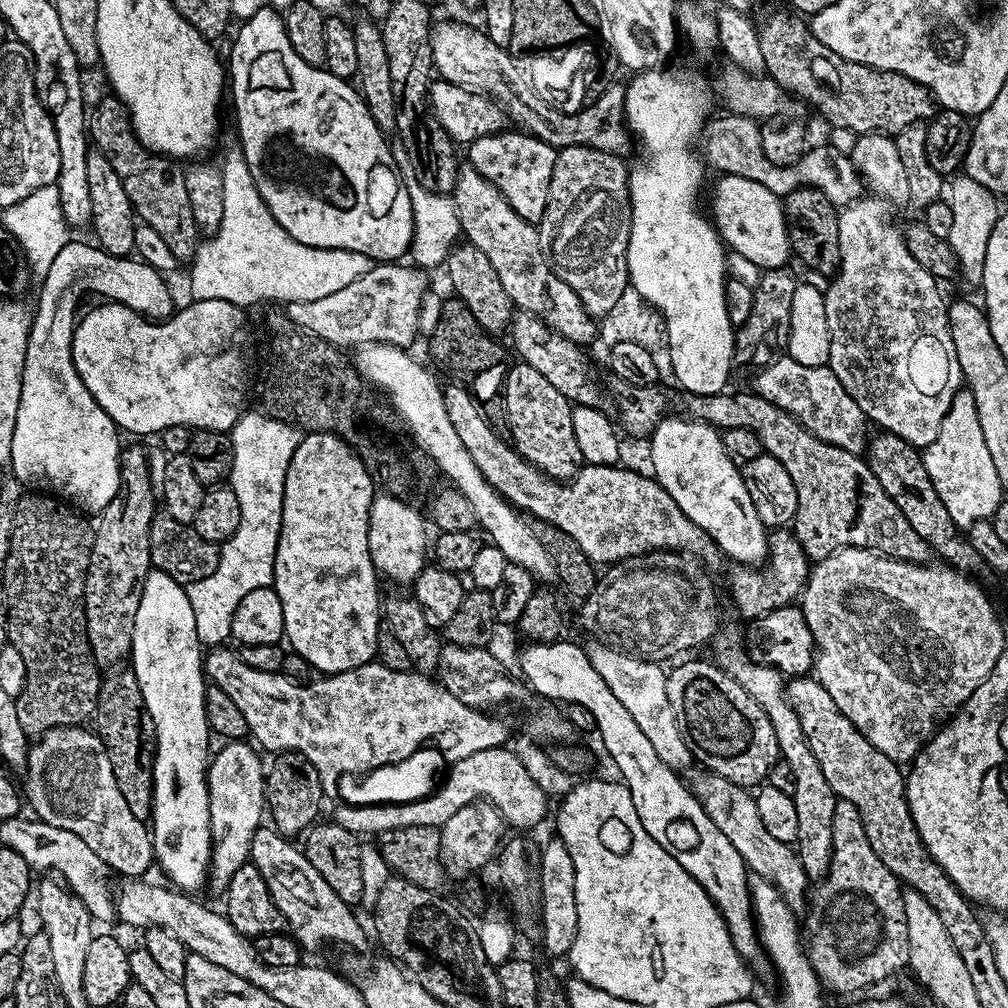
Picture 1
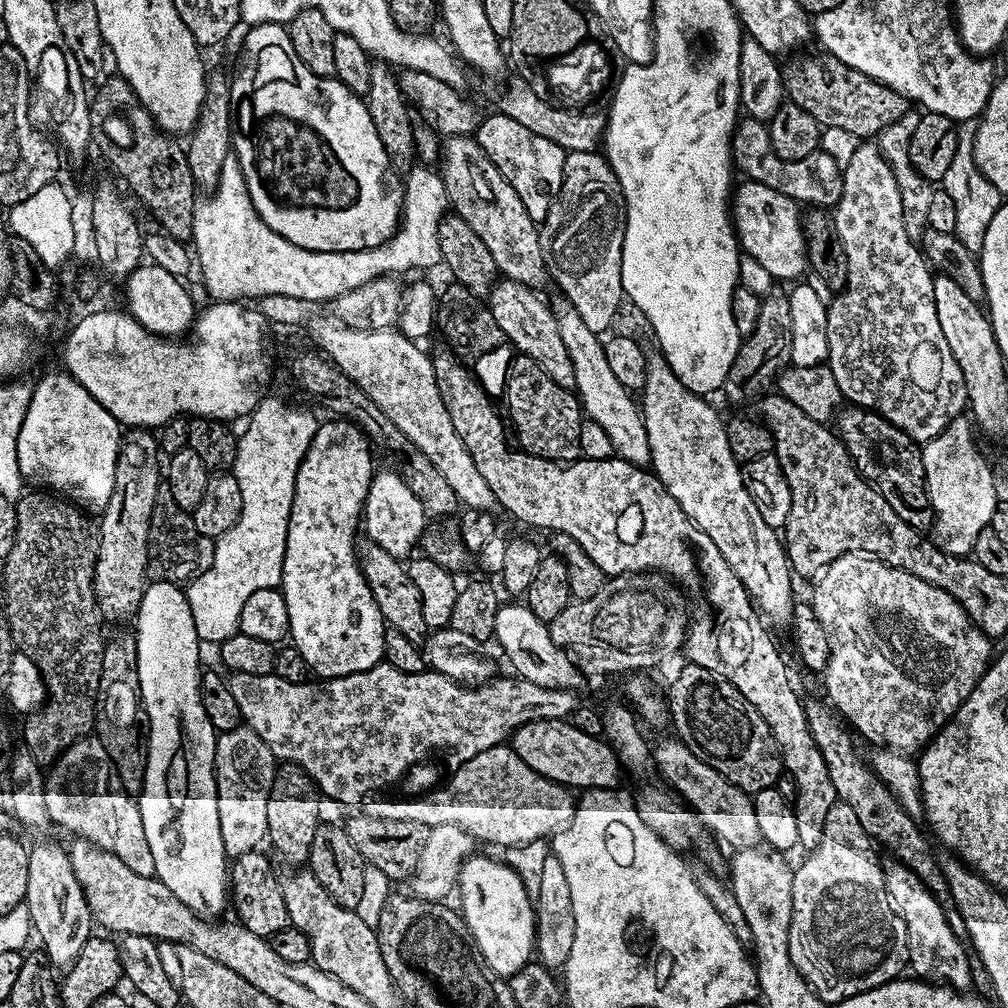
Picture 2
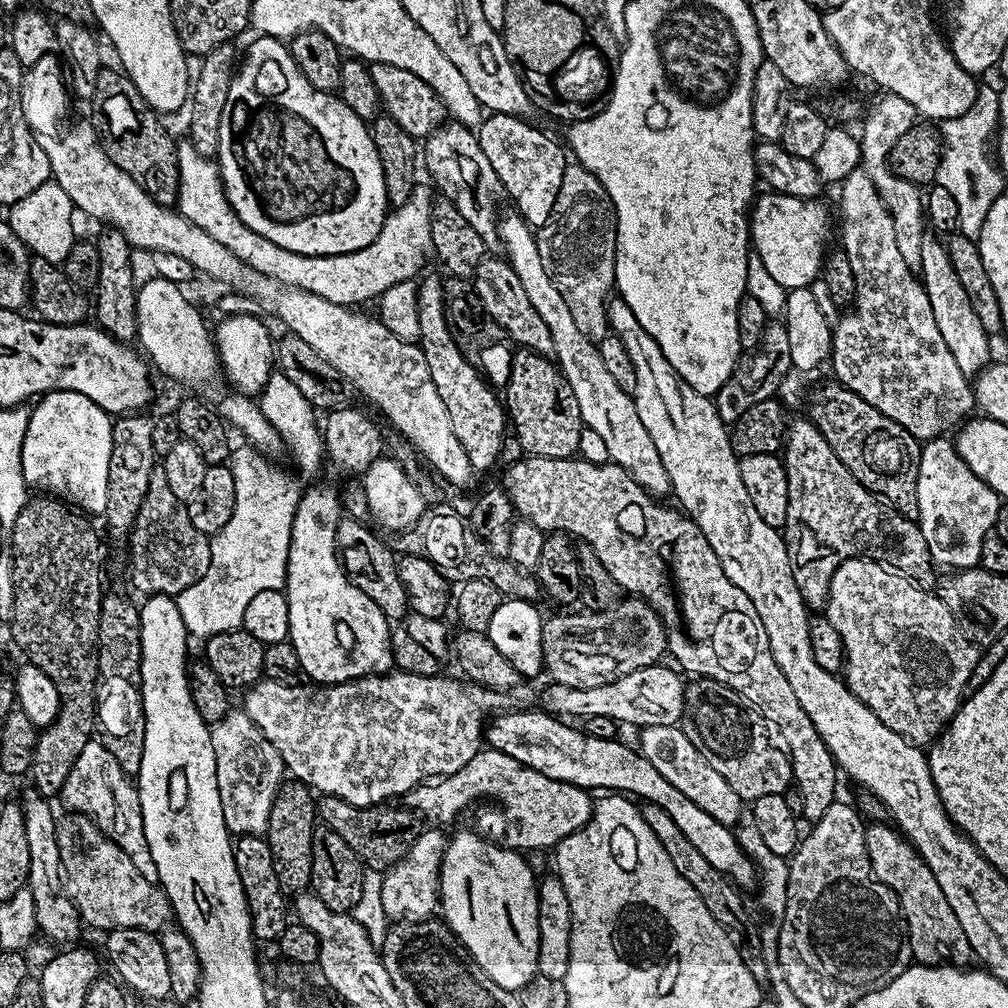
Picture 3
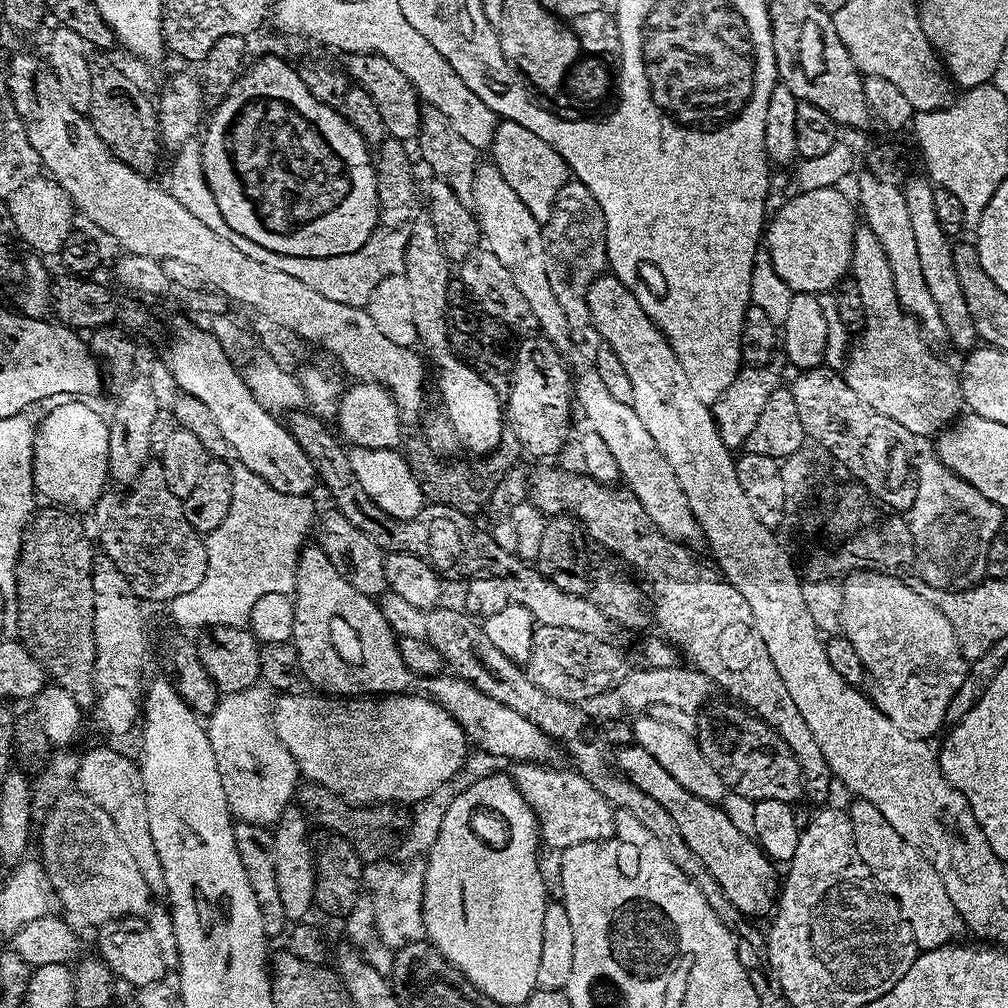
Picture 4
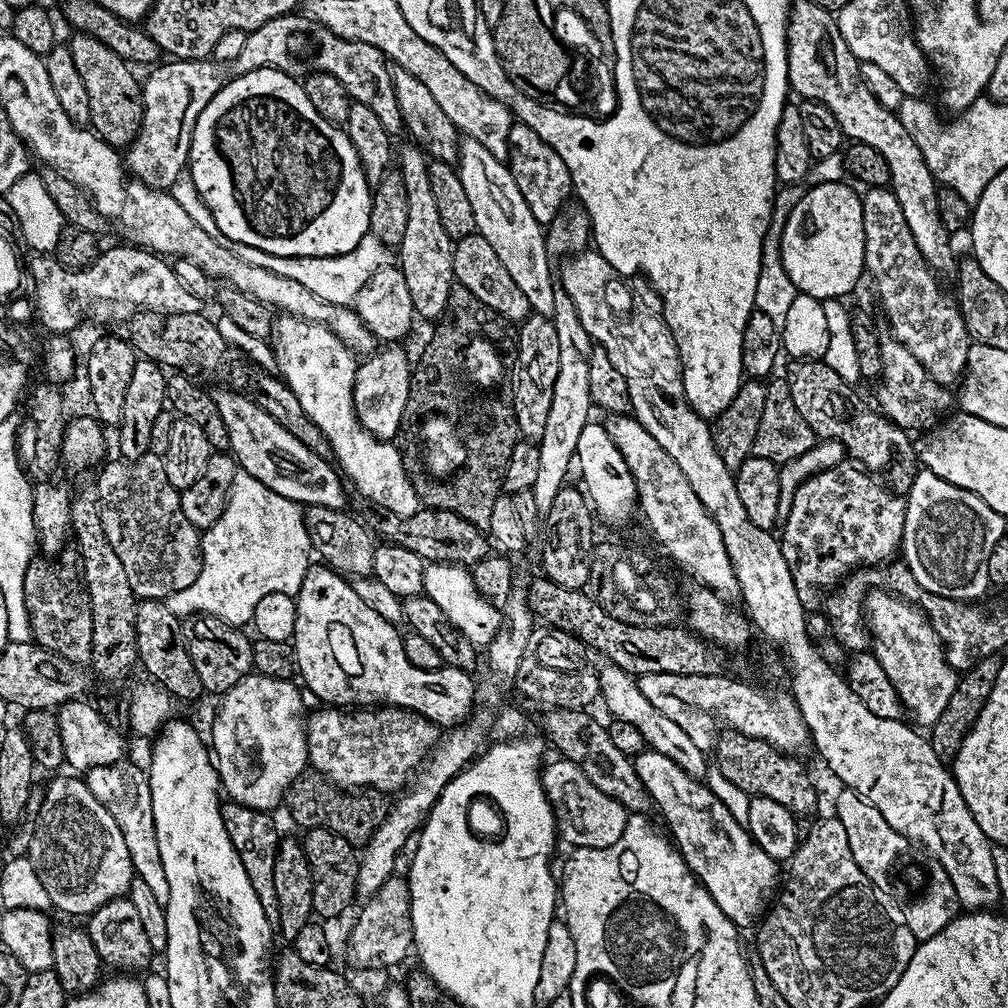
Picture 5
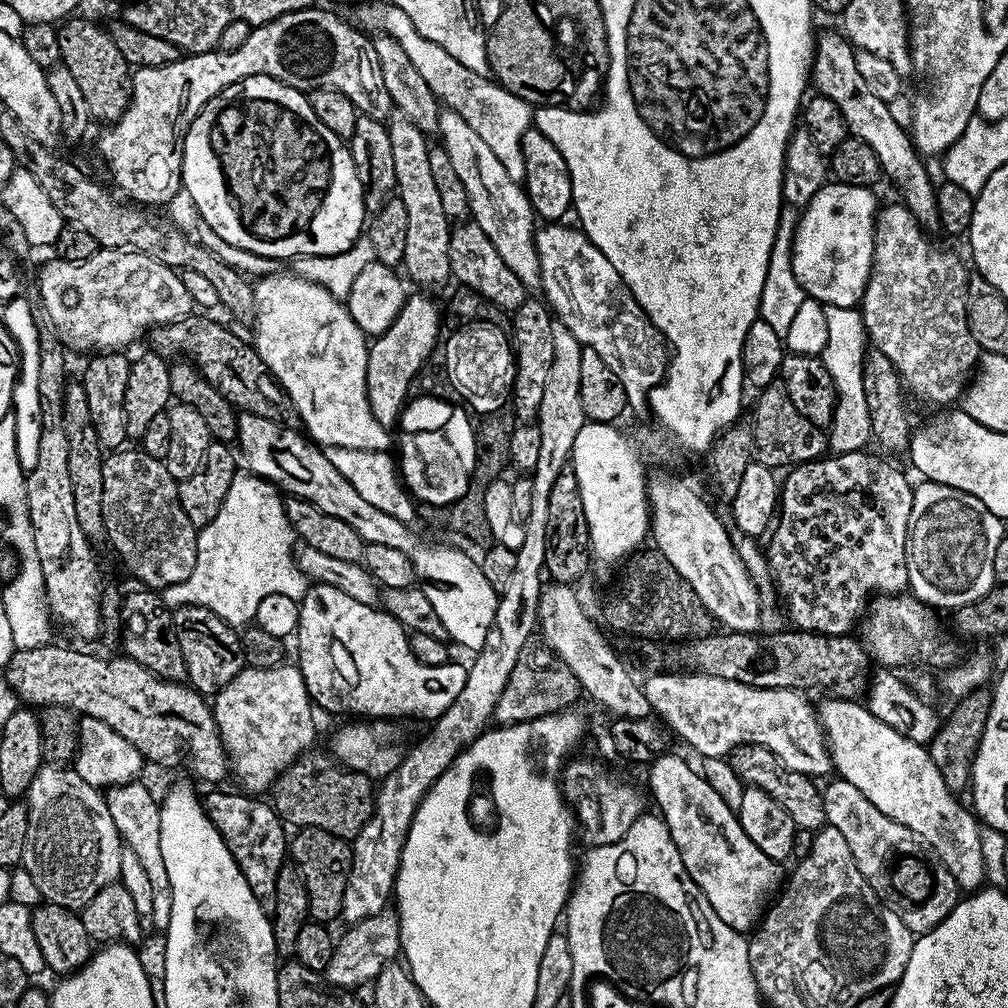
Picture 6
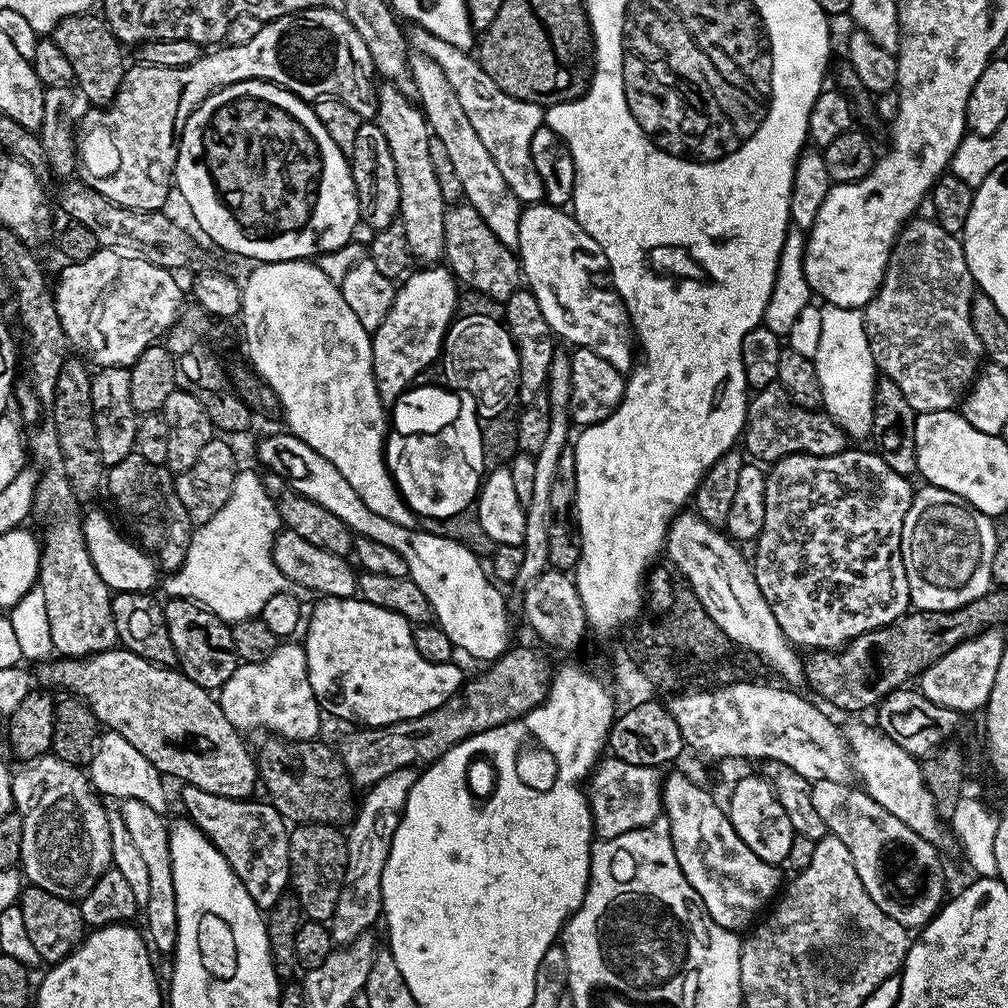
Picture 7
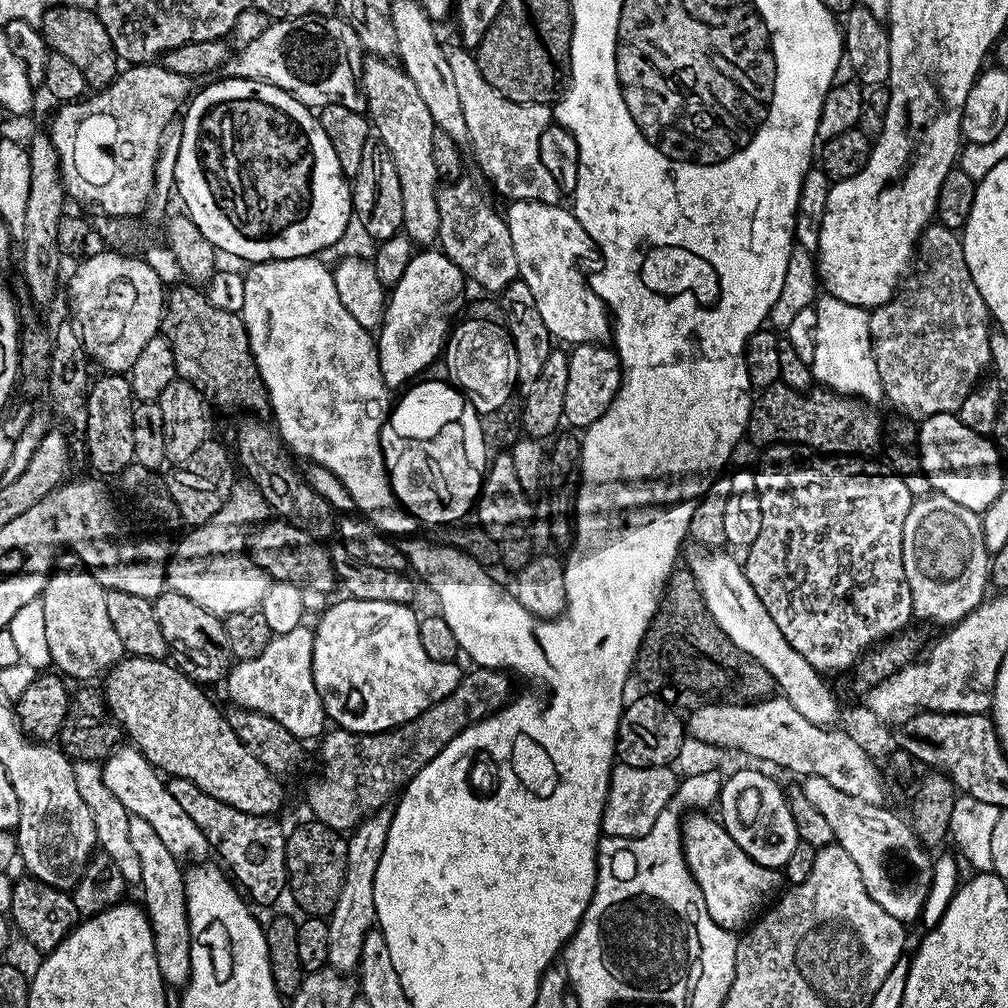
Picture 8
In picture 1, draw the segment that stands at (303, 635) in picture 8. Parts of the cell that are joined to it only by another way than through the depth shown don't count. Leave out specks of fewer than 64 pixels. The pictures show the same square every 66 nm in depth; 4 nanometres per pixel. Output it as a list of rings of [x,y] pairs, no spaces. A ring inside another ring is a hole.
[[[234,740],[223,745],[220,753],[211,757],[208,765],[208,797],[210,798],[210,834],[212,835],[212,862],[210,865],[210,888],[223,893],[230,878],[252,855],[252,839],[262,826],[266,816],[266,764],[260,761],[261,753],[251,743]]]

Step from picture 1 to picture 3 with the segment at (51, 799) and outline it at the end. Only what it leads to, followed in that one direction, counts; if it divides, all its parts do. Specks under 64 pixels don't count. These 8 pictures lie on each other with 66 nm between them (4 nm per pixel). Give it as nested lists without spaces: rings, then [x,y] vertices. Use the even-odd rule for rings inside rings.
[[[93,738],[82,747],[73,768],[66,775],[66,782],[62,786],[59,799],[64,799],[65,809],[81,816],[91,816],[92,821],[102,829],[138,866],[138,874],[142,878],[158,881],[158,866],[154,866],[154,857],[150,855],[150,846],[146,842],[146,830],[142,822],[140,809],[140,793],[137,785],[124,773],[122,766],[114,762],[114,754],[106,750],[99,739]]]

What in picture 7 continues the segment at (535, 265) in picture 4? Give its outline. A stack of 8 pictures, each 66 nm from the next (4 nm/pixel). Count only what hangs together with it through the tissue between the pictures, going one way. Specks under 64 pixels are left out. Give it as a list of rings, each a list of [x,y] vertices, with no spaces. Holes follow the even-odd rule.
[[[419,54],[411,57],[412,77],[416,83],[418,103],[424,109],[424,117],[432,135],[437,136],[446,145],[449,157],[454,161],[454,170],[458,170],[458,182],[462,182],[463,199],[478,210],[482,222],[494,230],[498,242],[507,248],[515,249],[518,245],[518,222],[522,205],[520,199],[506,186],[506,178],[498,171],[494,158],[490,158],[490,150],[486,150],[482,138],[474,131],[470,118],[466,118],[466,110],[462,110],[462,102],[458,102],[458,94],[454,94],[454,86],[446,79],[446,74],[438,62],[429,56]]]

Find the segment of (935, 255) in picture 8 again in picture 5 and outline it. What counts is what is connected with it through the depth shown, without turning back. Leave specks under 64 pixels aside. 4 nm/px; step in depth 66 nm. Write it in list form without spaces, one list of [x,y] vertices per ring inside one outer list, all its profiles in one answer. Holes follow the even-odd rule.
[[[869,187],[862,199],[864,266],[876,283],[880,308],[892,327],[891,335],[906,346],[940,384],[955,385],[964,375],[970,345],[960,305],[951,291],[940,289],[941,281],[922,256],[922,250],[918,250],[918,242],[914,242],[914,234],[910,234],[910,226],[906,226],[902,206],[898,206],[891,187]]]

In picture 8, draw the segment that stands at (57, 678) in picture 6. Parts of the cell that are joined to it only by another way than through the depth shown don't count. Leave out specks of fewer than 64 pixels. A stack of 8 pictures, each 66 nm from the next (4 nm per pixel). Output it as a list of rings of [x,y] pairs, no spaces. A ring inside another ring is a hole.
[[[128,656],[119,660],[103,677],[102,695],[112,717],[119,722],[123,735],[128,736],[140,753],[151,762],[153,768],[168,778],[186,778],[198,786],[210,798],[234,806],[246,814],[271,817],[284,804],[284,788],[281,777],[269,772],[254,754],[250,754],[243,742],[234,734],[227,715],[207,696],[205,689],[181,672],[167,659],[151,660],[141,656]]]

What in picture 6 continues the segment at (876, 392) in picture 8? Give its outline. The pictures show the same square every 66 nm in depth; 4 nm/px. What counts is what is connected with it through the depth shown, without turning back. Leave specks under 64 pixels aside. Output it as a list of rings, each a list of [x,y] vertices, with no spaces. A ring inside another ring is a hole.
[[[824,305],[826,314],[826,346],[822,359],[836,388],[835,416],[827,433],[829,451],[833,455],[867,449],[872,440],[870,414],[866,406],[866,390],[862,390],[862,366],[866,351],[864,317],[856,308]]]

